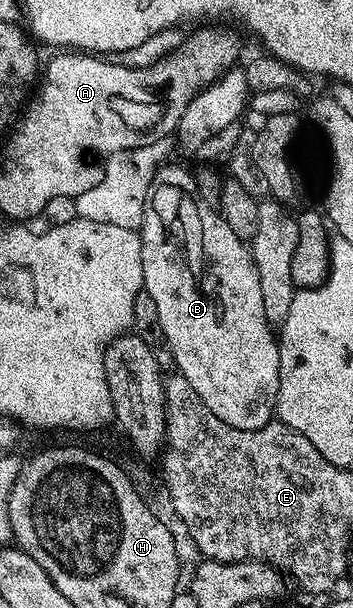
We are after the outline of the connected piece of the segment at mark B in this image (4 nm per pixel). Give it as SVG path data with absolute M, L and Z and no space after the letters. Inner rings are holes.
M162 165L155 172L152 181L144 192L144 211L139 228L141 237L141 256L143 257L144 291L151 293L151 301L159 309L159 325L163 325L165 345L173 355L173 367L183 377L187 377L187 385L195 389L195 393L219 417L219 421L227 421L235 429L263 429L268 423L274 422L279 393L279 339L274 328L267 321L267 313L263 313L263 293L259 290L259 273L253 264L250 248L235 233L231 233L231 225L216 207L209 207L197 194L197 177L192 170L185 167L168 167Z

